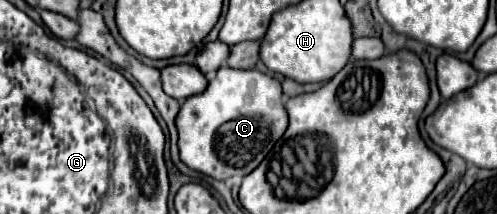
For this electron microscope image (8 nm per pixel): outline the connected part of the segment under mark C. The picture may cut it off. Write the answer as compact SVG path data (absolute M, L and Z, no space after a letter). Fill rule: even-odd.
M221 66L205 92L185 100L175 124L179 130L179 158L191 170L215 180L247 176L261 164L287 128L281 84L257 70Z

